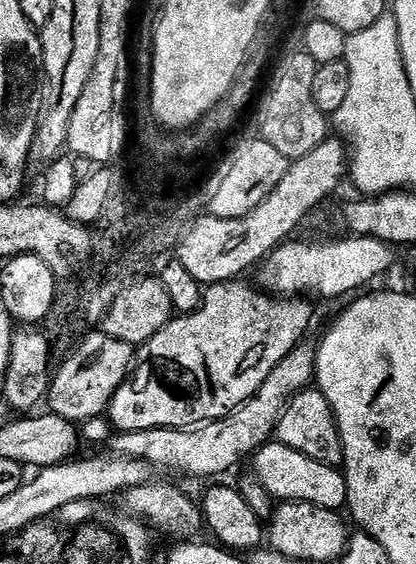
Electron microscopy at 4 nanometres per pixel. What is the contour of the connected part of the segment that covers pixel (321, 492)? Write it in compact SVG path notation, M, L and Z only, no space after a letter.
M267 443L254 454L254 472L272 497L280 502L307 501L310 505L341 507L347 505L347 479L334 465L322 465L301 451L293 451L278 443Z

